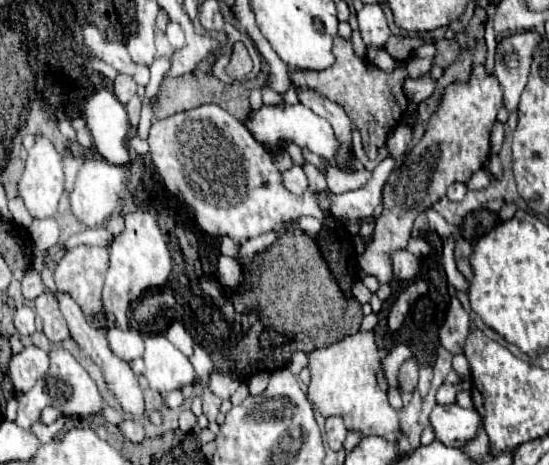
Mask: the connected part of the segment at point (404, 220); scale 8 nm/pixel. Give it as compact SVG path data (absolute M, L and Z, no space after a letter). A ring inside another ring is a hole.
M474 65L466 83L454 83L446 89L438 111L432 115L422 141L406 155L406 161L394 171L384 185L384 211L378 217L372 243L358 257L364 273L374 275L380 283L392 279L392 253L406 249L414 219L436 201L446 197L446 189L460 181L468 183L478 173L490 155L490 131L496 123L498 109L504 105L504 89L496 75L490 75L484 65Z

